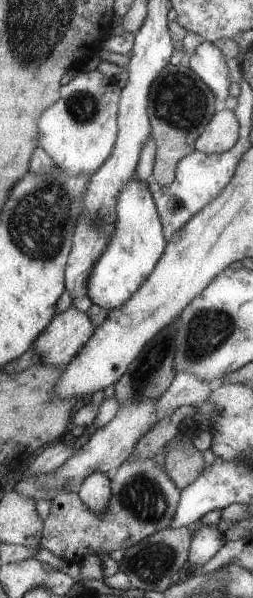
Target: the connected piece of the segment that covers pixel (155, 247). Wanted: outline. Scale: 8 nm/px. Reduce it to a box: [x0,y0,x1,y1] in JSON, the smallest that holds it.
[89,176,168,312]

